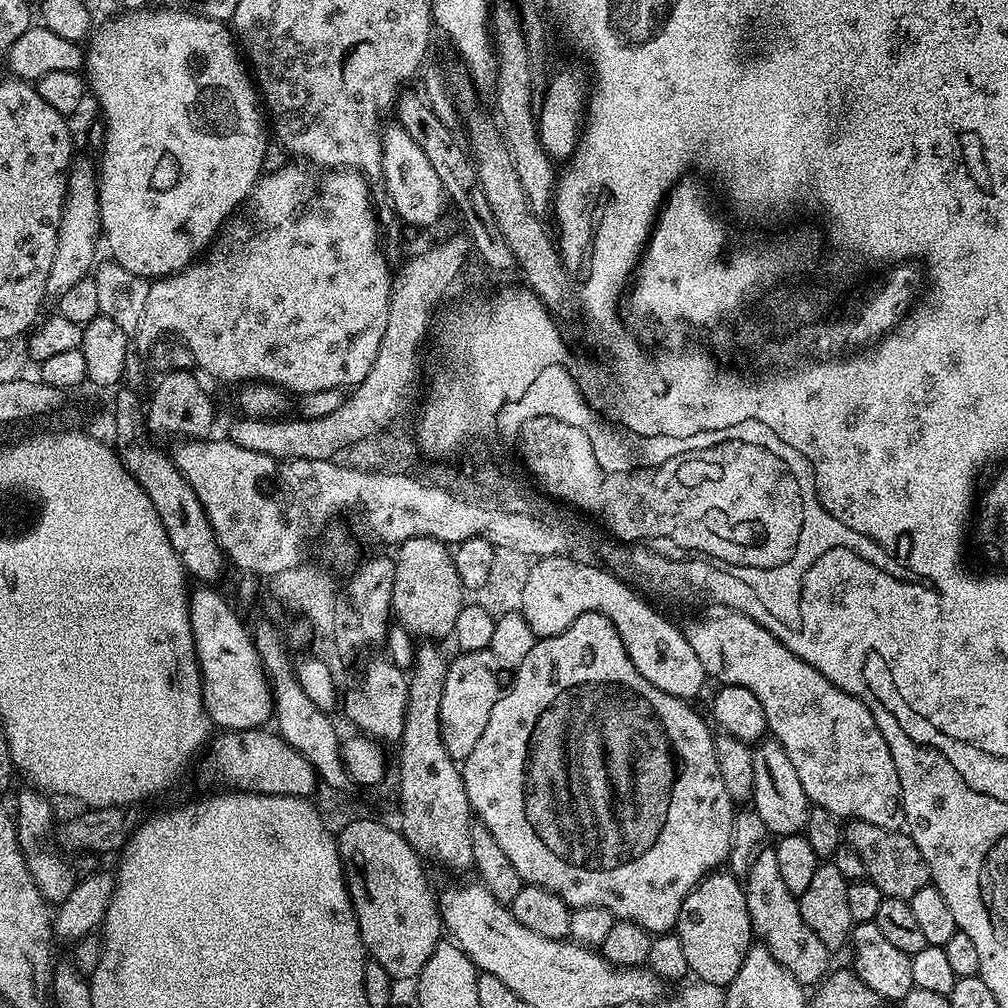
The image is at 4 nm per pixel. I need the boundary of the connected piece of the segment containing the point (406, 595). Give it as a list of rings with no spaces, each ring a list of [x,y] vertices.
[[[415,536],[395,549],[394,559],[392,611],[395,619],[416,638],[440,642],[443,636],[451,637],[454,622],[466,603],[466,589],[449,545],[432,537]]]

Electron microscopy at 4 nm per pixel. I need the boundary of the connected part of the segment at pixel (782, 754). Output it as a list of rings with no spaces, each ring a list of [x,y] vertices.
[[[765,738],[752,748],[754,754],[754,790],[750,801],[751,807],[765,823],[767,831],[773,837],[795,836],[803,833],[806,818],[810,811],[810,801],[806,790],[802,790],[802,781],[794,771],[786,750],[778,741]]]

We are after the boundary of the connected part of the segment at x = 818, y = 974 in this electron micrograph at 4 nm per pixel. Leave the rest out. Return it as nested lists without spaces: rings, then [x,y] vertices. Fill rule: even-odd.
[[[764,846],[755,853],[749,872],[743,877],[742,883],[746,910],[750,914],[755,939],[764,944],[766,950],[770,950],[770,954],[774,954],[774,958],[778,958],[778,962],[790,974],[794,974],[798,983],[805,986],[819,985],[829,971],[830,953],[826,946],[822,946],[818,934],[814,934],[814,930],[806,926],[798,897],[786,890],[786,882],[782,882],[782,874],[778,871],[775,847]]]

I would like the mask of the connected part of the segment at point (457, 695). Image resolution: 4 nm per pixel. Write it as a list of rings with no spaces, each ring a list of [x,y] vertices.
[[[483,648],[473,652],[460,652],[457,660],[448,665],[446,686],[442,690],[442,706],[440,707],[440,729],[446,750],[457,762],[463,762],[470,750],[482,738],[482,730],[486,730],[486,722],[490,722],[490,710],[500,700],[500,672],[502,665],[497,662],[491,650]]]

